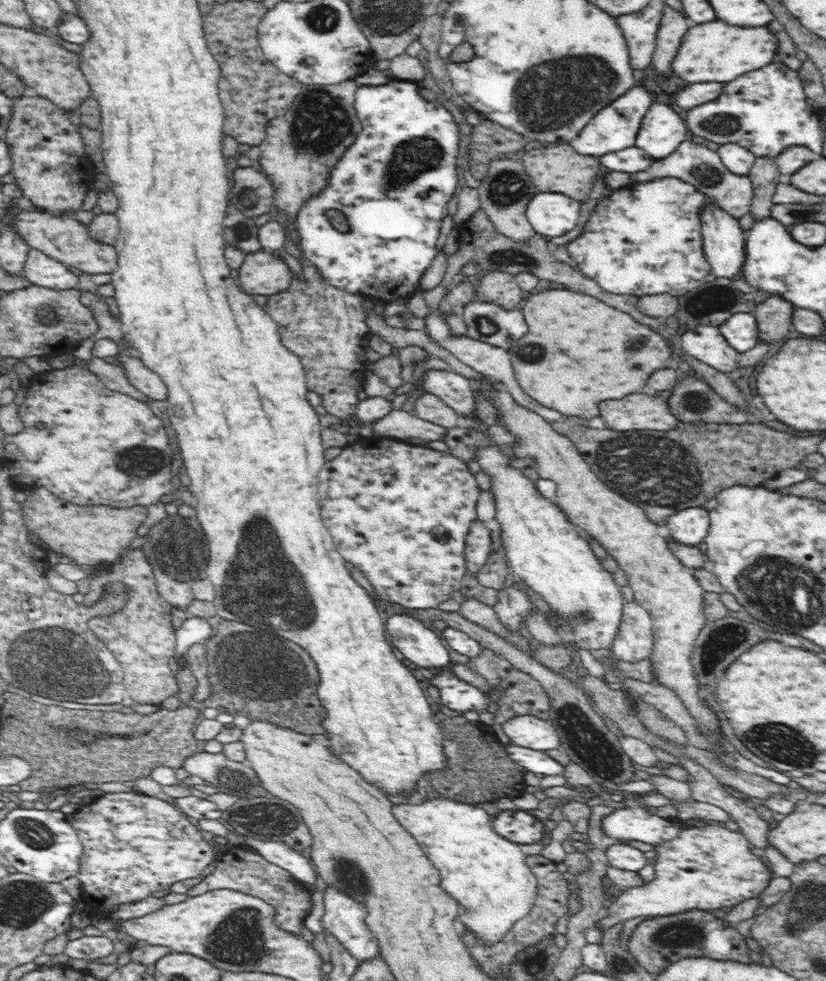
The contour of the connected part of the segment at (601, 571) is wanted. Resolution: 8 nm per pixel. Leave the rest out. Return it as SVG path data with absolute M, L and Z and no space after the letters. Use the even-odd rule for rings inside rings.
M510 445L490 446L482 448L474 458L482 471L492 477L490 491L496 497L495 518L500 523L504 558L516 578L540 594L559 618L571 624L574 642L582 654L612 648L625 602L621 587L602 566L589 542L583 540L580 528L567 519L557 504L546 500L522 470L509 467L509 461L514 460L511 452ZM586 612L589 619L580 619Z

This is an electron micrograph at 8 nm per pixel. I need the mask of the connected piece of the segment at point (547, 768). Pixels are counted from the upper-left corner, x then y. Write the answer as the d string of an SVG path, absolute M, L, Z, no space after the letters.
M512 742L505 747L505 750L514 762L523 766L528 772L544 774L544 776L558 776L558 774L564 774L565 766L558 763L554 758L546 755L544 751L526 749L516 746Z

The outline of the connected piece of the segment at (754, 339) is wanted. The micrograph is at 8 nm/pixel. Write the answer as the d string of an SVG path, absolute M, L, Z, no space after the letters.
M752 311L750 314L732 314L718 329L726 337L728 344L739 353L750 350L758 344L758 323Z

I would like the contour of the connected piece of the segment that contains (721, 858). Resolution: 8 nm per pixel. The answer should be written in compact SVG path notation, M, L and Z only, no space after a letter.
M713 823L703 827L686 827L676 835L676 838L668 839L660 844L654 845L653 856L656 863L653 865L656 877L648 882L646 894L628 894L628 889L622 892L614 903L608 906L608 916L597 923L599 930L612 928L620 922L636 917L664 917L669 915L681 914L694 910L711 911L727 907L734 907L749 898L760 896L769 886L774 878L773 872L766 867L762 858L754 855L750 848L752 844L744 836L742 831L734 831Z

